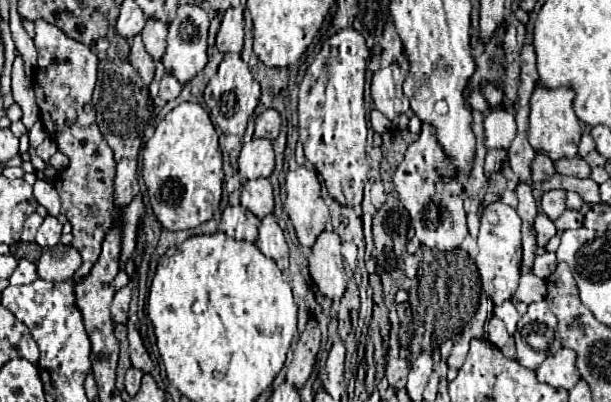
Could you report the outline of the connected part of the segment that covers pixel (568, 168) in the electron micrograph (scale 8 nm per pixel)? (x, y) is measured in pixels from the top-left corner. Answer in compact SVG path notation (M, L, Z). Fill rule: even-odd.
M573 157L573 159L557 159L555 171L561 175L573 175L573 177L585 179L585 177L589 177L591 167L581 157Z

